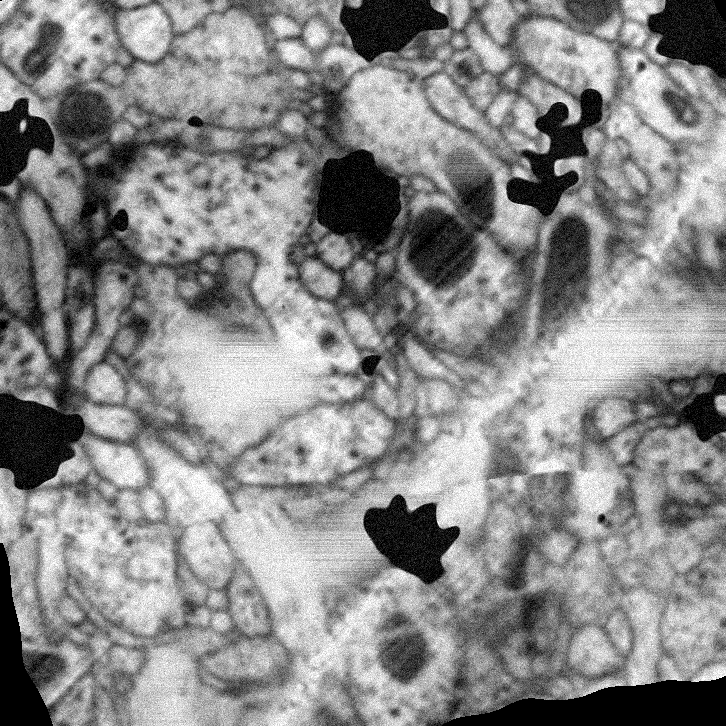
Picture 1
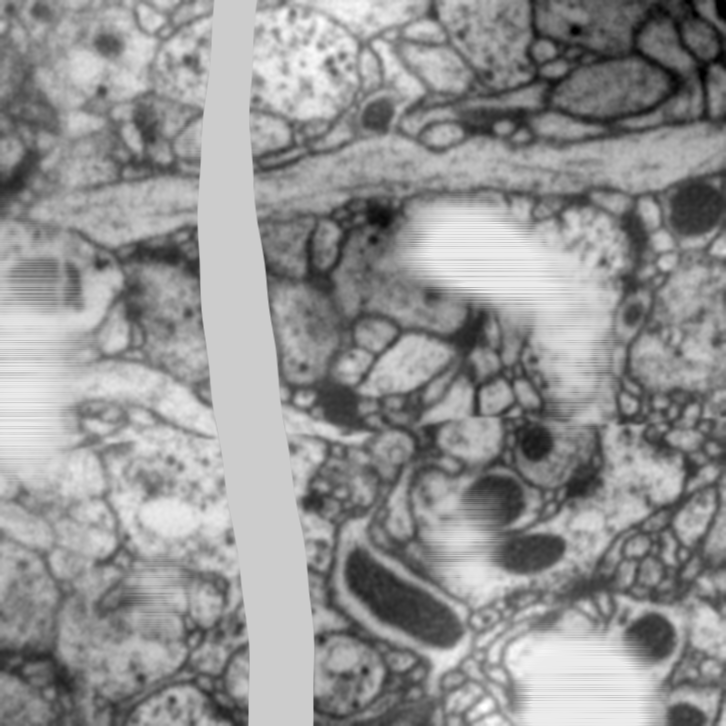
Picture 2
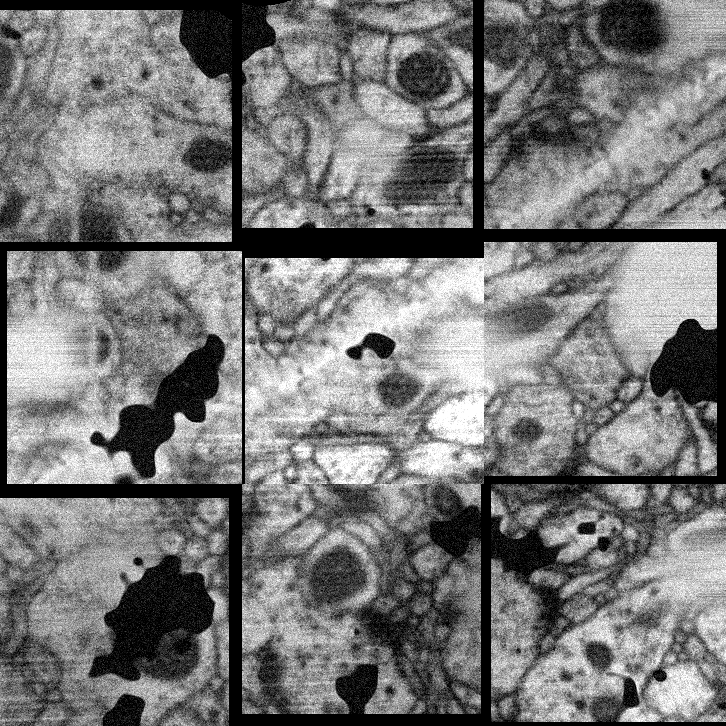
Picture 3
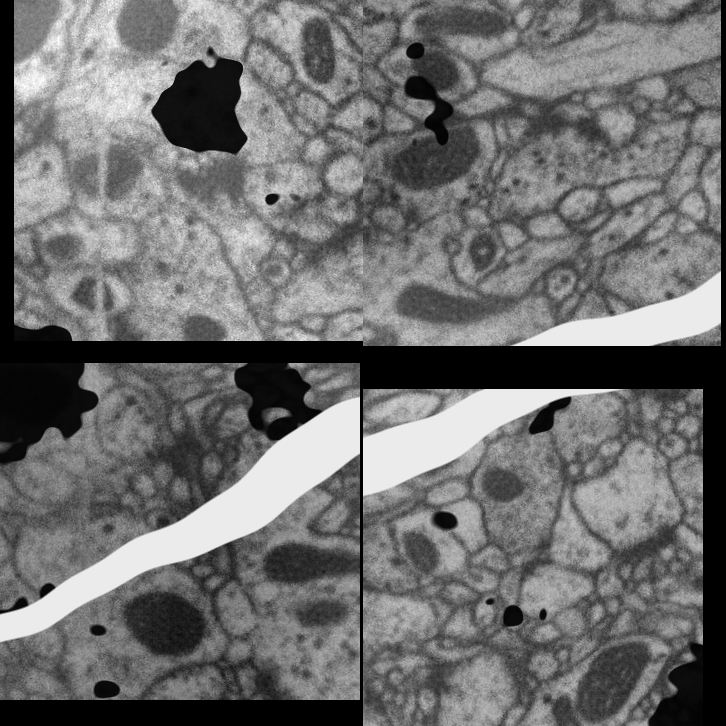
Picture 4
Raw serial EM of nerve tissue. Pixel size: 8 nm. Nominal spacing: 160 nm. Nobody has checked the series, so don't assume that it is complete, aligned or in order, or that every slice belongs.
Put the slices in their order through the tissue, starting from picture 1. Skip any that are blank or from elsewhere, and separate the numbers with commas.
1, 2, 4, 3

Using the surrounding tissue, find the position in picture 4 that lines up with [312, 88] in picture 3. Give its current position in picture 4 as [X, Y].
[341, 62]

